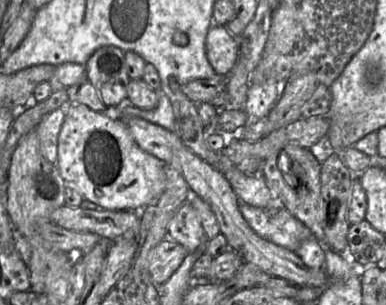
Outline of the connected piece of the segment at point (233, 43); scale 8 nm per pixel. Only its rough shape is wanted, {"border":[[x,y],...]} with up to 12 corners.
{"border":[[213,24],[206,56],[226,76],[239,58],[239,39]]}

